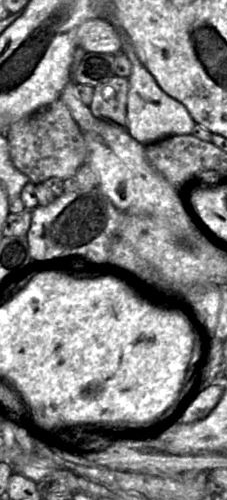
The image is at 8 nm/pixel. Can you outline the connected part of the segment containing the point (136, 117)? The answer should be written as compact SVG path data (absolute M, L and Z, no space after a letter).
M129 50L125 54L132 63L131 75L128 77L129 91L127 98L129 134L143 145L154 143L168 136L191 134L195 121L185 106L159 87L134 51Z

